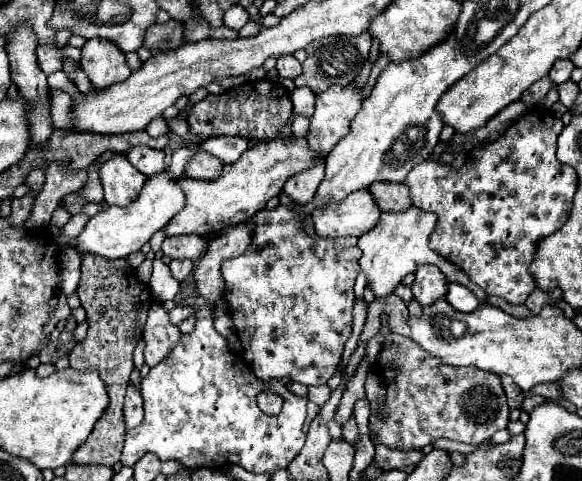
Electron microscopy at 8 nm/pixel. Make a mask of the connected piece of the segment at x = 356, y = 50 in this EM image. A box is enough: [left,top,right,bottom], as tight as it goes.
[293,33,371,93]

